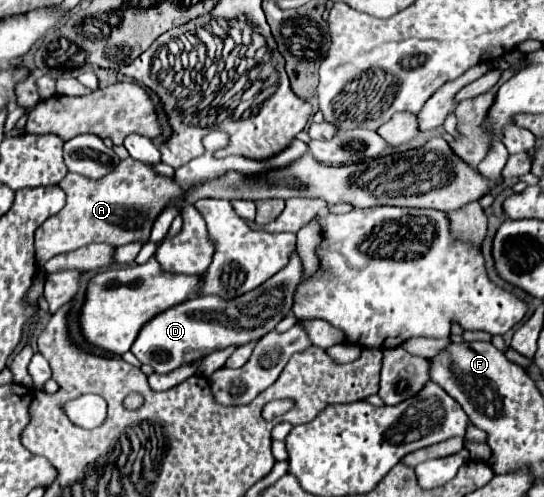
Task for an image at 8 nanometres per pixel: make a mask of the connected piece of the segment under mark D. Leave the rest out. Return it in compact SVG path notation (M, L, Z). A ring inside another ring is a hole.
M296 251L290 255L290 263L256 291L230 301L214 295L186 299L186 303L178 303L178 307L170 307L170 311L162 311L162 315L154 315L154 319L150 319L138 333L130 351L140 359L140 363L152 365L156 373L168 373L182 363L190 363L228 345L244 345L252 339L260 339L290 313L298 283L302 283L302 261Z

